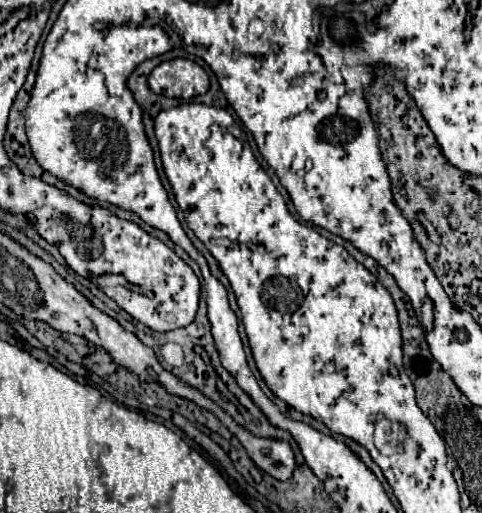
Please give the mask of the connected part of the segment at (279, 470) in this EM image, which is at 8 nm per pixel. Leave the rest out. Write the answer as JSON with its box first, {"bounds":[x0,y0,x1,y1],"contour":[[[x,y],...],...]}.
{"bounds":[178,388,294,481],"contour":[[[193,388],[189,390],[189,395],[178,396],[196,402],[199,407],[214,413],[222,425],[234,433],[238,437],[238,441],[244,445],[244,449],[248,451],[250,459],[258,465],[258,469],[262,469],[264,473],[272,475],[278,481],[288,481],[292,477],[294,471],[294,453],[290,449],[288,443],[284,441],[276,441],[276,439],[260,439],[254,437],[252,433],[248,433],[246,429],[242,429],[236,421],[232,421],[216,403],[212,403],[210,399],[206,399],[200,391]]]}

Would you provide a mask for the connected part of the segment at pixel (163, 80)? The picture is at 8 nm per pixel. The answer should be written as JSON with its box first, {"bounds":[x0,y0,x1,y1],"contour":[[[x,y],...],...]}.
{"bounds":[148,59,210,99],"contour":[[[172,59],[160,63],[148,77],[148,85],[154,93],[176,97],[176,99],[192,99],[204,95],[210,87],[208,73],[190,59]]]}

